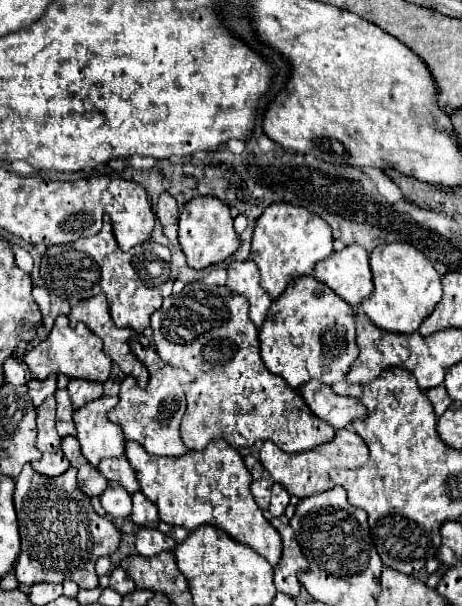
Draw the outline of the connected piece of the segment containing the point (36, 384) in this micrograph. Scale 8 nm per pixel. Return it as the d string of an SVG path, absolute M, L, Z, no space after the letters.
M53 374L53 376L45 378L45 380L33 378L33 380L29 380L27 386L29 386L29 396L31 396L33 404L35 404L35 406L41 406L47 396L55 394L55 390L57 390L57 376Z

